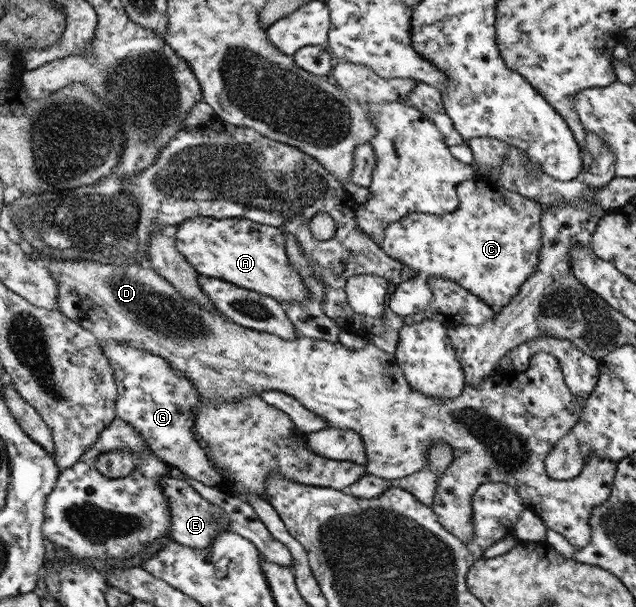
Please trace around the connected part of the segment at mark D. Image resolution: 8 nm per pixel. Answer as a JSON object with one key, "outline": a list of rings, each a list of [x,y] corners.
{"outline":[[[22,240],[17,244],[25,248],[29,259],[43,264],[52,279],[56,280],[59,287],[57,302],[62,315],[78,321],[84,329],[92,331],[99,342],[118,342],[120,346],[130,345],[146,350],[164,358],[172,370],[178,370],[178,374],[189,378],[200,398],[194,407],[196,417],[203,413],[202,410],[212,400],[238,402],[240,398],[250,398],[252,394],[262,394],[268,389],[282,390],[303,403],[308,410],[323,417],[328,428],[350,429],[360,435],[365,449],[367,474],[386,480],[404,478],[426,469],[429,447],[443,439],[453,448],[453,460],[437,481],[430,506],[438,522],[444,529],[451,530],[460,541],[471,543],[475,537],[472,501],[479,485],[502,482],[517,490],[526,508],[540,517],[547,529],[561,533],[570,545],[580,549],[591,543],[591,516],[595,507],[603,504],[611,493],[616,463],[592,454],[578,477],[562,481],[548,475],[547,456],[579,423],[584,405],[588,402],[571,393],[560,362],[549,353],[534,355],[530,372],[515,374],[513,371],[497,371],[483,377],[477,386],[466,381],[462,397],[426,397],[424,393],[416,391],[404,377],[395,355],[379,349],[371,342],[355,351],[343,347],[339,342],[331,343],[300,335],[296,336],[295,341],[286,341],[276,334],[258,332],[236,322],[229,322],[194,300],[185,300],[175,286],[154,267],[144,268],[140,264],[117,266],[104,262],[51,258],[48,254],[30,249]]]}

